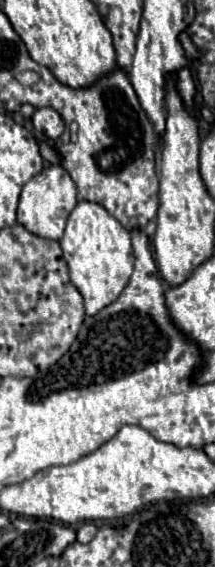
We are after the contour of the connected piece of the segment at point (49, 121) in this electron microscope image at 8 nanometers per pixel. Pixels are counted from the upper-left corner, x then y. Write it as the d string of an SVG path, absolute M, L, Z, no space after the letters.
M43 107L43 109L37 109L35 115L33 115L33 127L39 135L47 137L47 139L59 139L63 129L65 129L65 123L61 119L61 115L51 109L51 107Z

